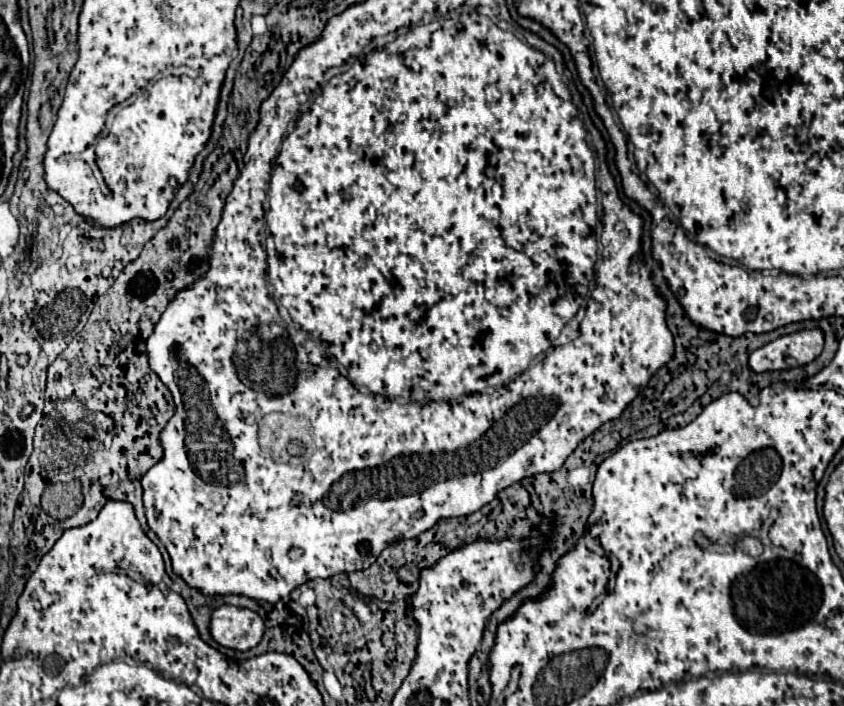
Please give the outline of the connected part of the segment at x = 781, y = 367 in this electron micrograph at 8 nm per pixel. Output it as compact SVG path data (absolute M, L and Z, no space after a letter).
M803 329L779 337L749 355L749 369L755 373L787 371L811 363L823 351L823 333L819 329Z

